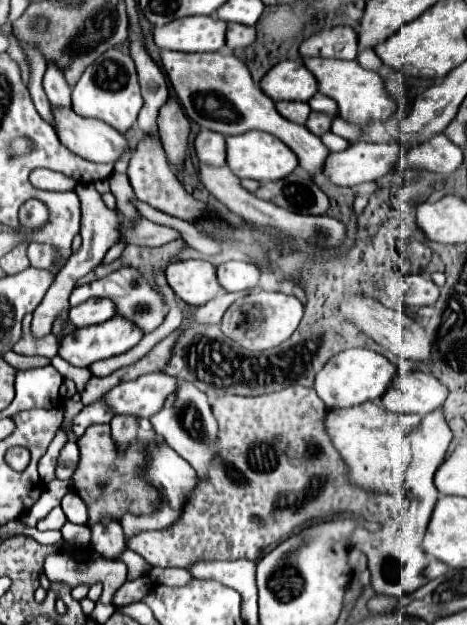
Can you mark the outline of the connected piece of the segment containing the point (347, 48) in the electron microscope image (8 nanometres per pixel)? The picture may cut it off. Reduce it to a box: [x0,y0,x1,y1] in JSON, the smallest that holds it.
[301,27,359,59]

